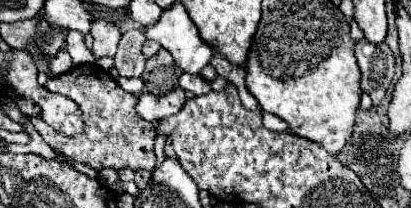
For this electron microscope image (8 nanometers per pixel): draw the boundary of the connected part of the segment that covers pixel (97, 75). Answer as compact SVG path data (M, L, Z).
M96 64L74 66L72 70L68 70L60 76L48 78L46 90L64 94L64 96L72 98L74 102L78 102L78 106L82 110L82 116L84 116L82 136L72 136L72 138L54 132L54 128L50 128L40 116L30 118L30 122L34 124L38 134L54 150L58 150L64 156L68 156L76 162L82 162L82 164L86 164L94 170L102 170L102 168L124 170L124 168L130 168L130 170L138 172L138 170L152 170L154 168L154 164L156 164L156 156L154 156L156 128L154 128L152 122L146 122L136 114L138 96L122 90L118 86L118 82L106 70L102 70Z

